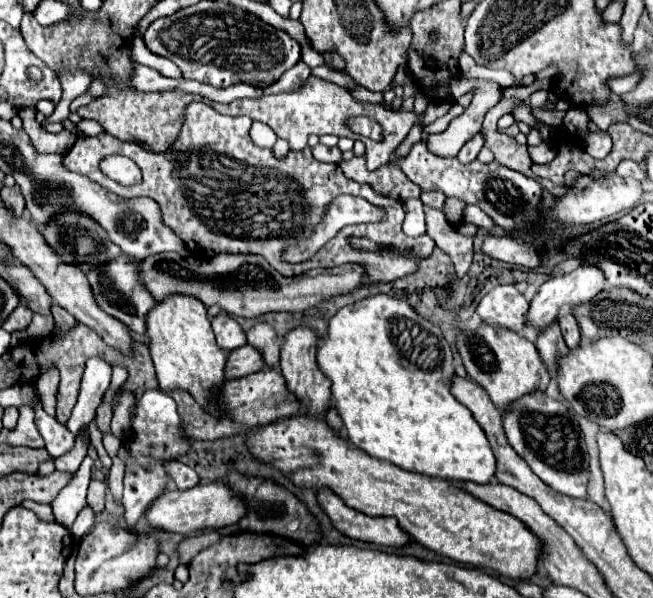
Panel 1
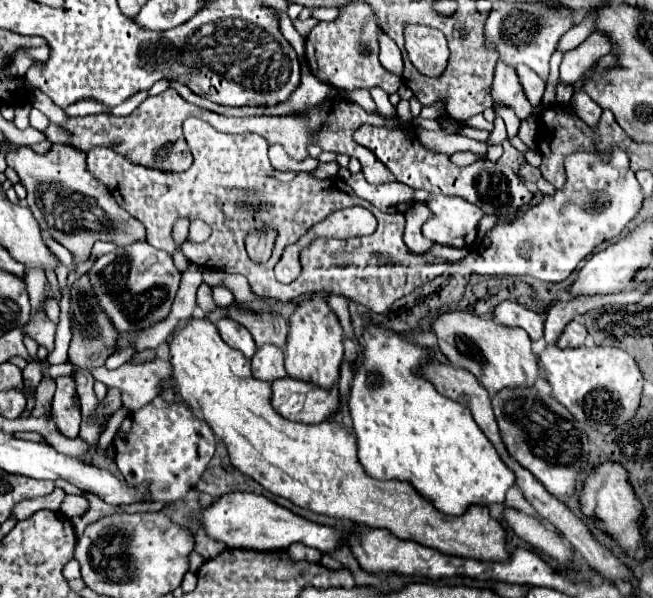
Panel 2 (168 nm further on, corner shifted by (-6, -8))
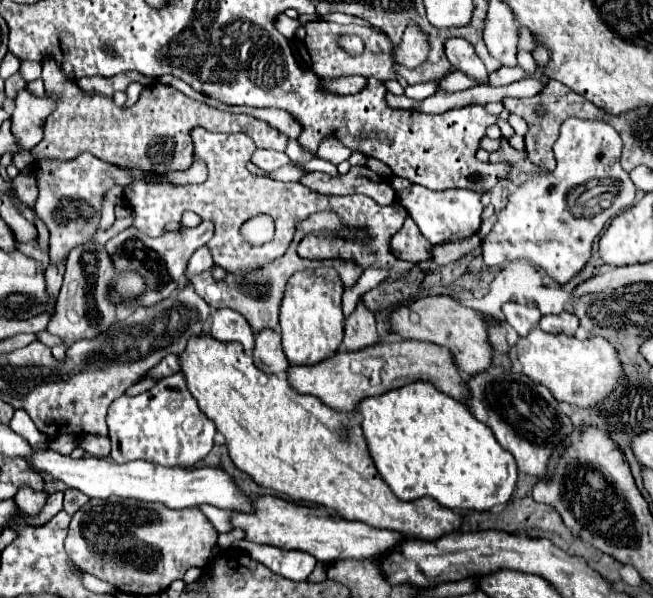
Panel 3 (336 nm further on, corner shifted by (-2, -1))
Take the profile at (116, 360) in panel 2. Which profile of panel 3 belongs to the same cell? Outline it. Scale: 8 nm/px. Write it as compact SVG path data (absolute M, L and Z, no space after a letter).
M207 247L197 249L197 253L193 253L193 257L189 259L189 265L187 265L187 273L185 273L183 285L189 285L189 281L191 281L193 275L199 275L201 271L207 271L211 265L213 265L213 259L209 257L209 249L207 249Z

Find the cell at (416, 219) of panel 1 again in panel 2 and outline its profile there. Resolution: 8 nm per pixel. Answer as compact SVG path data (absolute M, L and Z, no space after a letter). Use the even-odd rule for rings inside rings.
M429 194L425 204L431 210L431 218L423 224L423 236L437 242L437 244L443 244L443 246L453 246L453 248L471 248L475 238L477 238L477 226L479 226L479 220L483 216L481 208L477 204L471 204L463 198L455 198L455 196L445 196L445 194ZM469 232L473 232L473 242L455 242L457 238L465 238Z

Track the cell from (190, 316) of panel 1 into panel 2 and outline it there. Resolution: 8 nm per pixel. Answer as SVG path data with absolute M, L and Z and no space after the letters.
M189 320L183 330L171 336L169 340L173 364L173 376L179 388L181 398L211 426L211 430L225 442L231 464L259 482L267 492L275 496L283 496L291 500L299 508L307 508L317 514L325 514L331 518L349 520L353 524L365 524L371 528L389 530L393 536L401 540L413 540L417 544L435 548L439 552L451 556L465 556L477 560L505 560L507 542L505 530L499 520L489 516L487 506L473 506L465 512L465 516L445 516L437 512L427 500L423 500L407 482L381 482L365 474L357 460L357 440L351 430L341 426L335 420L325 420L321 424L303 424L291 422L277 414L271 406L271 384L255 380L251 374L251 362L243 358L243 354L235 348L229 348L217 328L209 320Z

